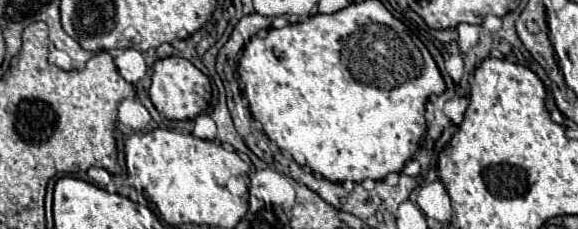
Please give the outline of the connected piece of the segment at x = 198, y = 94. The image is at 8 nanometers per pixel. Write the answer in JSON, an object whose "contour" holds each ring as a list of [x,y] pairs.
{"contour":[[[180,56],[160,58],[154,64],[152,86],[150,86],[150,100],[156,110],[168,120],[194,120],[198,114],[208,112],[212,102],[212,86],[206,74],[202,74],[190,60]]]}

